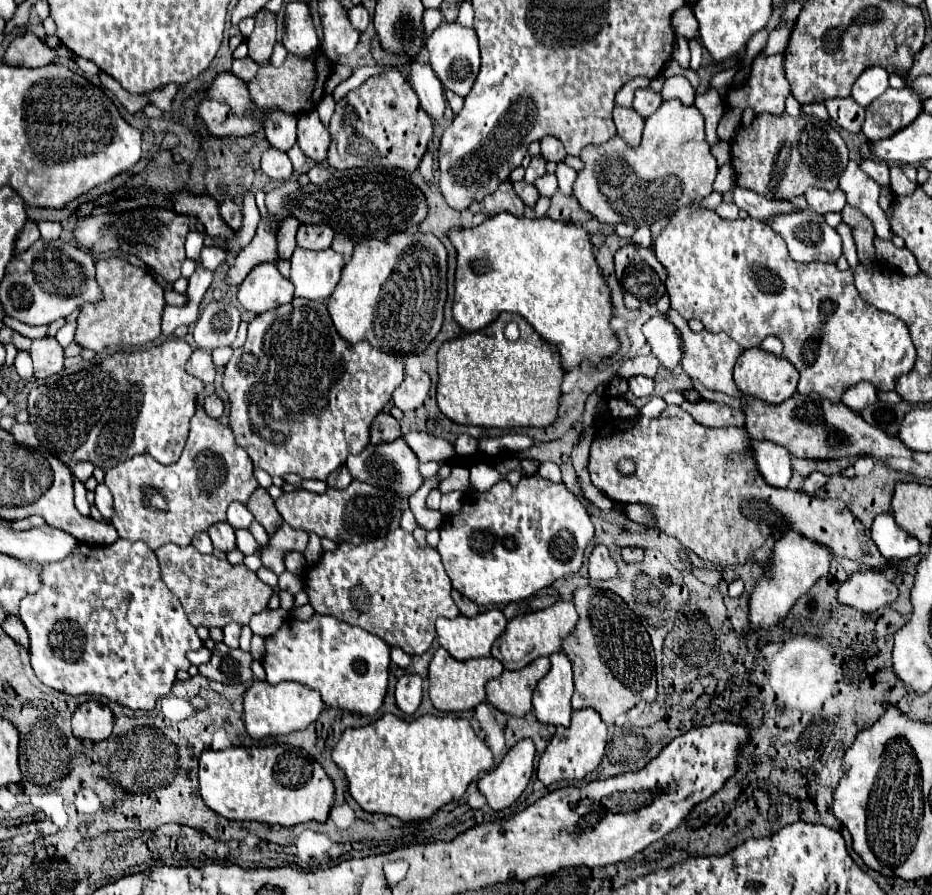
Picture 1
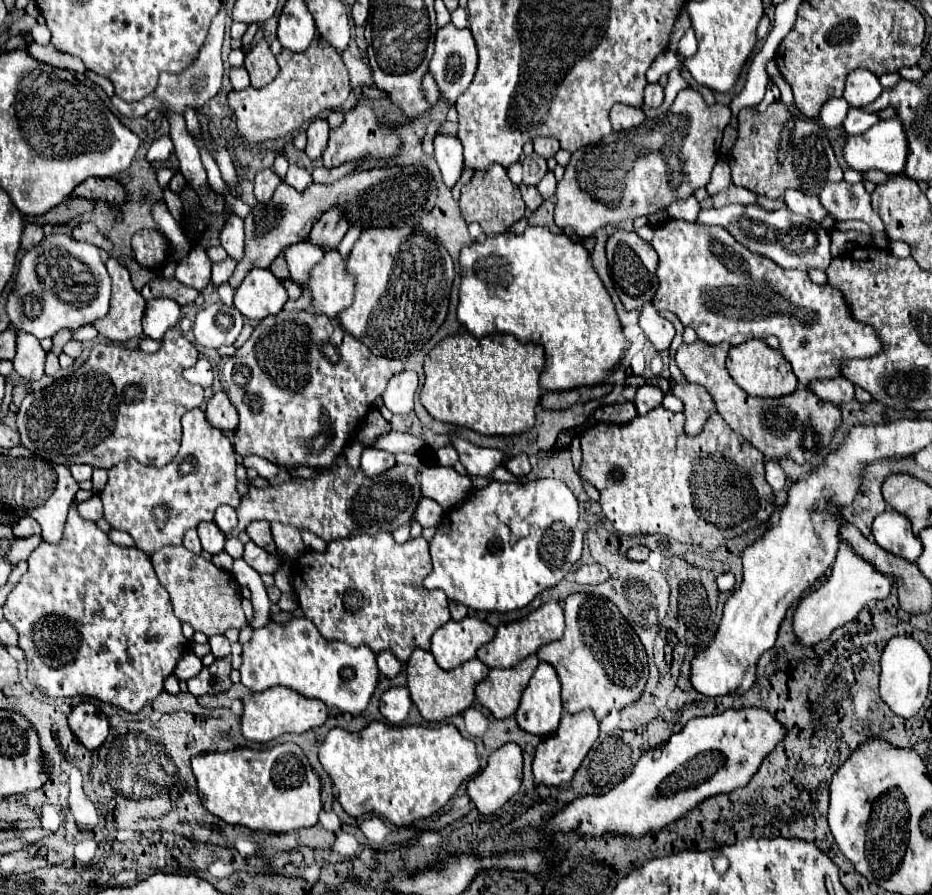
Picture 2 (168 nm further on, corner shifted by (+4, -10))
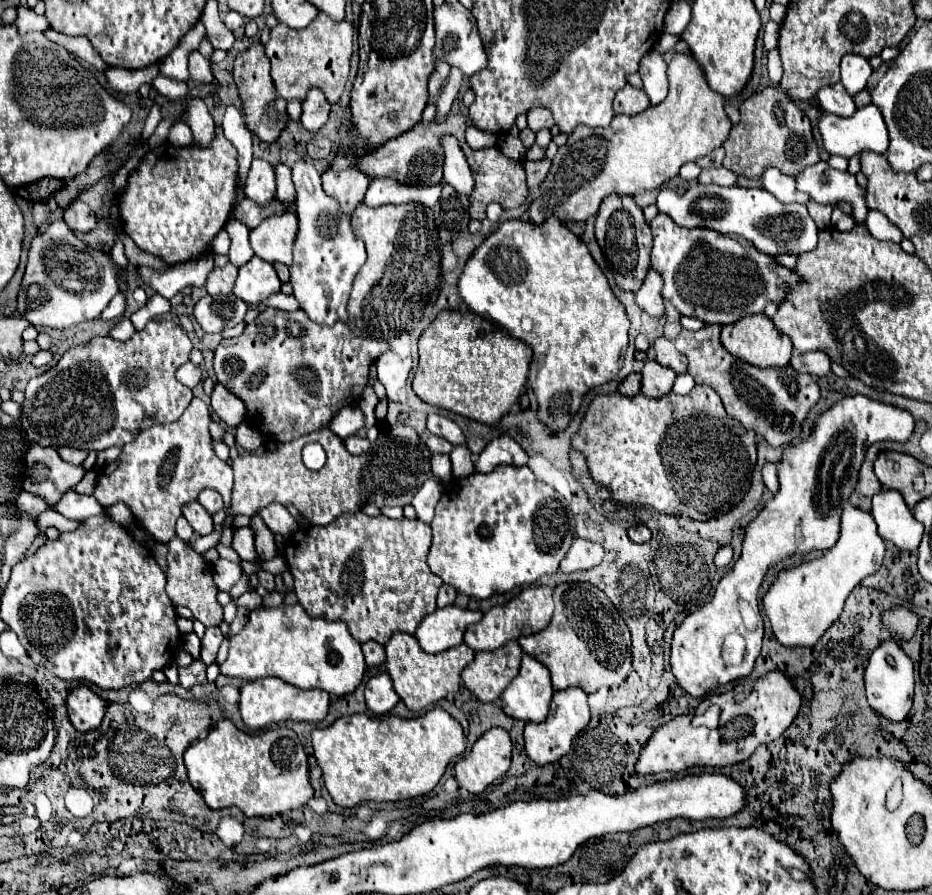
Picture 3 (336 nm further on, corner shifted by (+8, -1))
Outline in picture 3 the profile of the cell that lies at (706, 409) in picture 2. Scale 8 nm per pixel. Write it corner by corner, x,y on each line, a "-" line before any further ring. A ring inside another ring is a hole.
661,334
655,340
655,354
657,354
657,362
665,364
669,368
673,368
677,374
685,374
687,372
687,360
685,356
681,356
675,350
675,342
671,338
667,338
665,334

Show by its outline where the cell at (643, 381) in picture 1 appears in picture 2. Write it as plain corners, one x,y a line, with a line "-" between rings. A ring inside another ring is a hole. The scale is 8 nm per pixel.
643,385
641,387
641,415
649,413
651,409
659,407
661,405
661,399
663,399
663,391
659,387
653,387
653,385

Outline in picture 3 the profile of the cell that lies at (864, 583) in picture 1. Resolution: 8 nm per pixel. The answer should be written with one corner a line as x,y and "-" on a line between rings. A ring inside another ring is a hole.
847,502
843,508
841,536
837,544
815,560
801,562
791,568
779,568
773,584
763,594
761,608
771,622
777,642
783,646
813,646
839,618
849,592
865,576
879,570
883,556
885,542
875,528
873,516

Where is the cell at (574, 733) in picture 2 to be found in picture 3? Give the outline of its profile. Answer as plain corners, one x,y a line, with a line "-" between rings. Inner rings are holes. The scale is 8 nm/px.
565,688
565,692
561,692
561,690
553,692
551,710
549,710
545,722
539,722
539,724
527,722
525,724
527,756
539,766
559,760
561,756
565,756
569,752
573,738
589,724
589,718
591,718
591,714
589,714
589,706
587,706
587,694
581,688

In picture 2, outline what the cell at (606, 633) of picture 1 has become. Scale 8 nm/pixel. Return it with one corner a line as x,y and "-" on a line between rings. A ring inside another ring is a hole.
575,593
565,599
565,633
559,641
543,645
537,657
555,667
561,689
563,709
581,713
589,709
597,721
613,709
623,709
635,703
649,679
647,653
641,639
619,613
619,609
601,595

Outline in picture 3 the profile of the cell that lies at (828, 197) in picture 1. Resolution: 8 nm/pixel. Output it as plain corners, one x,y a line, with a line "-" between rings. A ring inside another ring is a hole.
767,168
763,172
763,176
761,176
761,182
763,182
763,188
767,192
771,192
781,202
801,202
801,204
807,204
807,200
809,200
809,196
805,196
803,192
797,190
793,176
787,176
787,174
779,172
777,168

